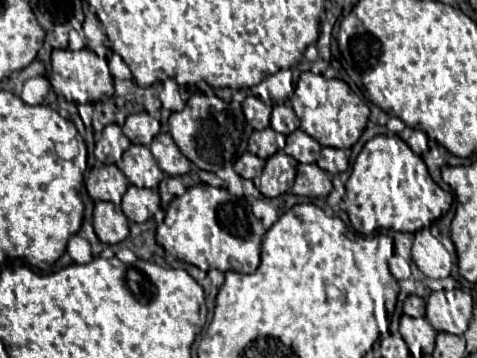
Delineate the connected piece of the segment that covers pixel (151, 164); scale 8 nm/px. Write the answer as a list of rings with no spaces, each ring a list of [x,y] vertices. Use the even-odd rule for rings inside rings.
[[[132,144],[124,152],[120,170],[124,172],[128,182],[138,188],[158,188],[160,180],[164,178],[164,172],[152,158],[152,152],[146,146],[136,146],[136,144]]]

